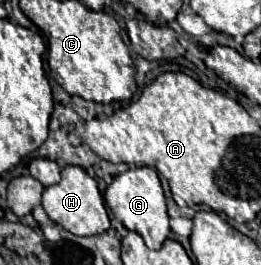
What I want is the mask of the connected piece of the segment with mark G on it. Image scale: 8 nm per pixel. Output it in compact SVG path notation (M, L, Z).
M134 167L116 175L104 193L104 201L110 207L112 215L130 231L142 235L144 243L150 249L160 249L162 243L170 237L170 217L166 211L166 197L160 185L160 177L156 169L150 167Z

